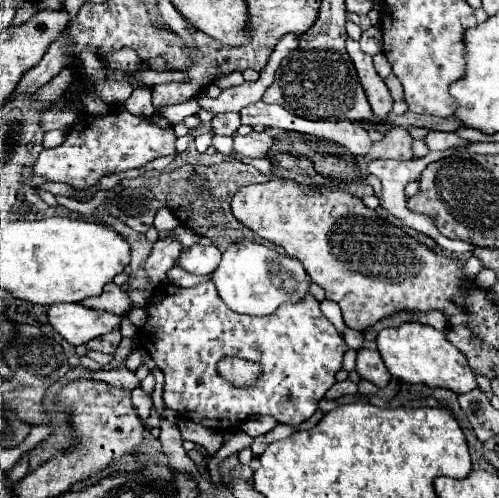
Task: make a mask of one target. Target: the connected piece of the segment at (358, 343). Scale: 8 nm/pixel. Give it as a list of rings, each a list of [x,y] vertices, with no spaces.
[[[346,329],[344,341],[348,343],[350,349],[358,351],[358,349],[362,349],[362,345],[364,345],[364,335],[362,335],[362,333],[356,333],[356,331],[352,331],[352,329]]]

